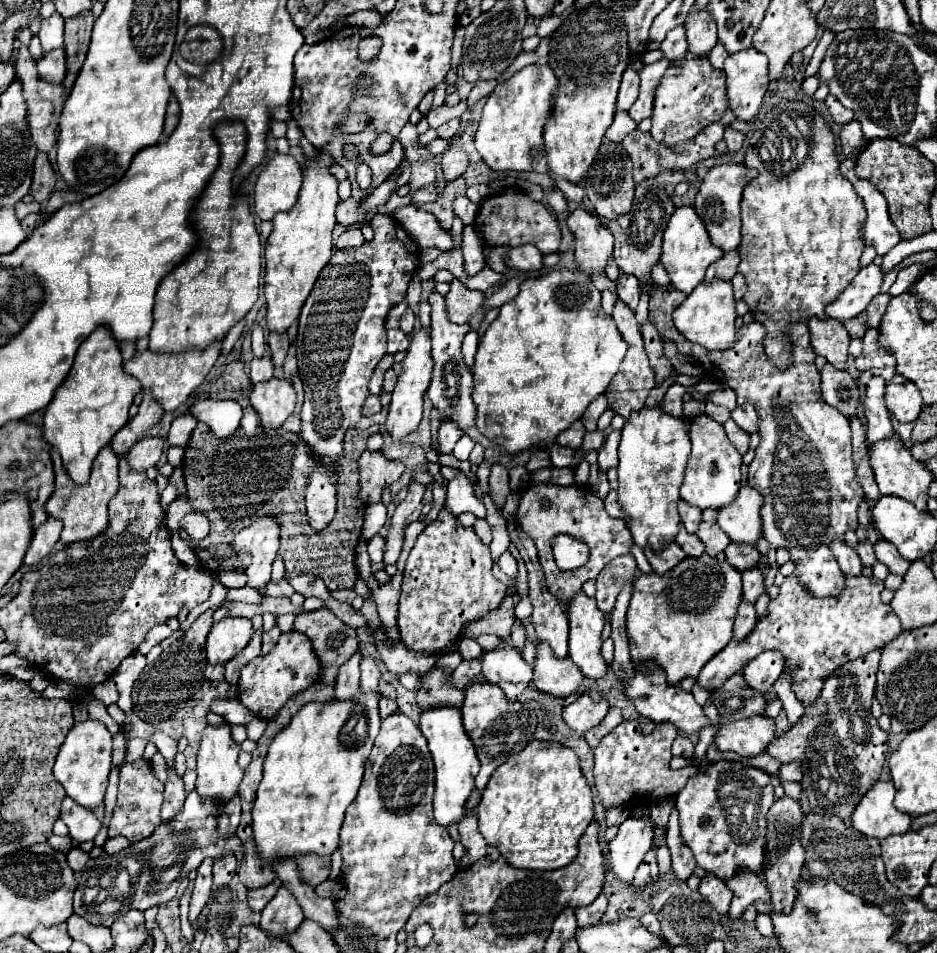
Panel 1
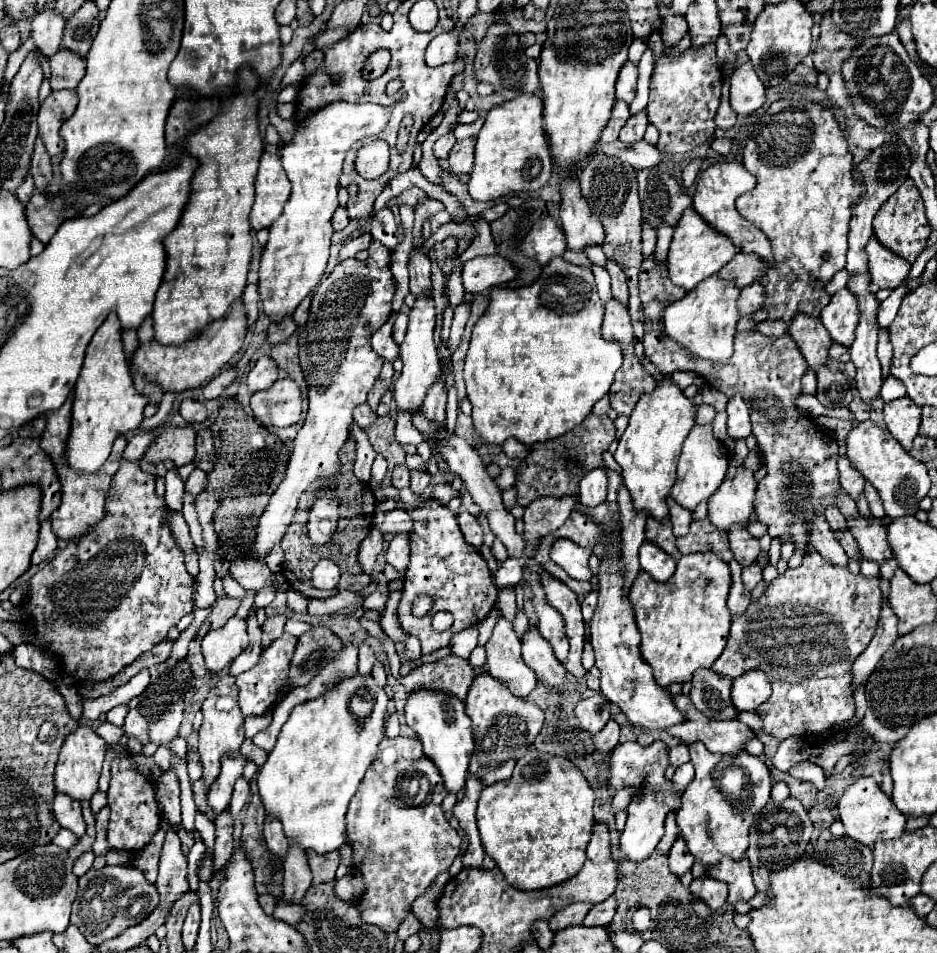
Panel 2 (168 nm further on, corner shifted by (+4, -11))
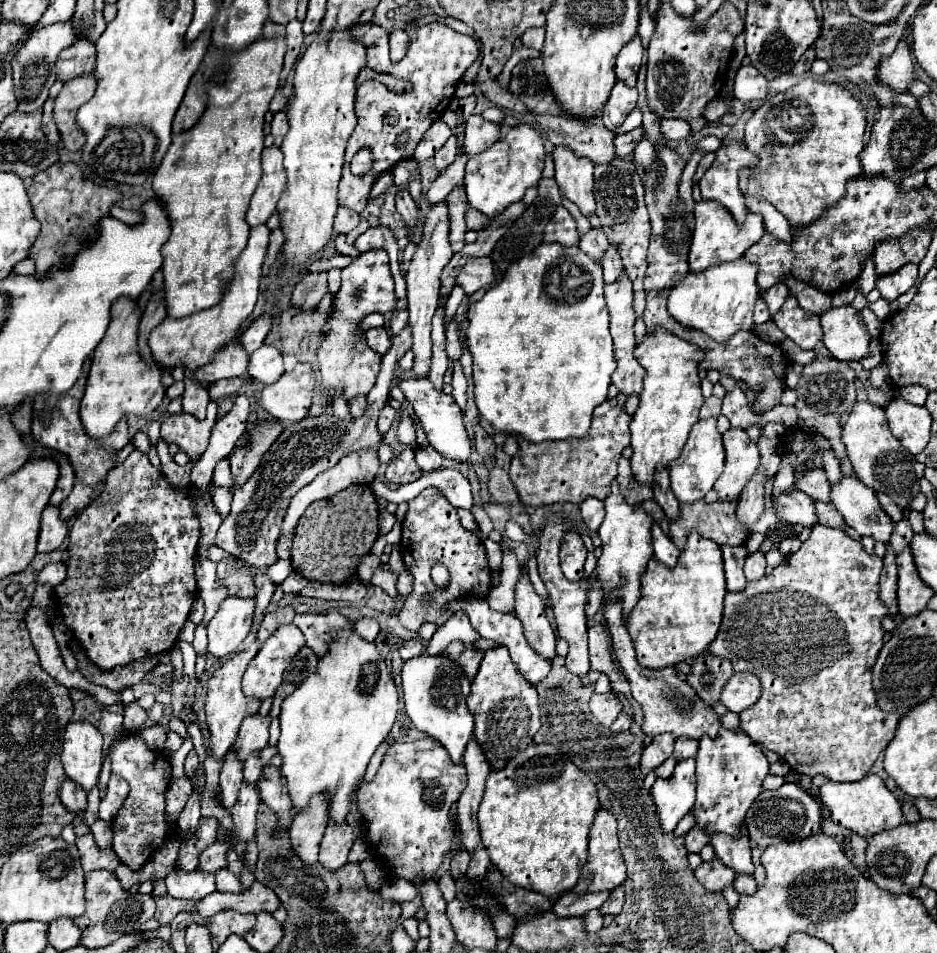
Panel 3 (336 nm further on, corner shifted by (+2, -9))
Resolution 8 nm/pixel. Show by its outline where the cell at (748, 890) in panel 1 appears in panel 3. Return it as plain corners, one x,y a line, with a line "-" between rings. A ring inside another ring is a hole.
742,825
736,837
732,835
712,835
710,843
716,849
718,859
724,861
736,873
754,873
754,865
750,859
750,845
748,845
748,831

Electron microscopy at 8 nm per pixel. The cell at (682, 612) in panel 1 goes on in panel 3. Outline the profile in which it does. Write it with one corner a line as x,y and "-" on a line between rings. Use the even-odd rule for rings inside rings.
692,531
676,567
670,569
664,563
650,559
640,581
640,601
626,615
626,629
634,641
638,663
650,669
660,669
704,655
718,633
726,595
720,547
712,539
704,539

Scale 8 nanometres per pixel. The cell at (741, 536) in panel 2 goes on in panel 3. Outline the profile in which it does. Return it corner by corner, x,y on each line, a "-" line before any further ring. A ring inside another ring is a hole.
758,465
758,469
754,471
752,479
746,483
746,487
738,499
736,513
738,513
738,519
742,523
746,523
746,527
756,523
764,511
764,483
766,483
766,479
768,479
766,469
762,465

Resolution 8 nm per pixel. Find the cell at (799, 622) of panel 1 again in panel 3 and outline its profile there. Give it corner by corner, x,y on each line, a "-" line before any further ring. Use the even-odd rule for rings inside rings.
816,525
812,529
812,535
808,537
808,541
802,543
802,547
788,555
784,559
782,565
778,565
776,569
772,569
770,575
764,575
758,581
748,581
746,587
738,593
726,593
726,601
724,601
724,617
722,617
722,625
718,629
716,639
712,641
712,645
708,647
710,653
720,655
724,659
728,659
734,667
734,671
748,671
758,675
760,683
762,683
762,695
760,699
744,709
740,713
740,727
744,733
748,733
754,743
762,745
768,751
778,753
778,757
790,765
796,773
806,775
806,777
816,777
816,775
824,775
830,781
858,781
862,777
866,777
872,769
872,765
876,763
878,755
886,749
886,745
892,741
896,725
900,721
898,713
884,713
878,707
878,699
876,699
876,691
872,687
872,665
878,659
878,653
884,645
884,631
880,621
888,615
888,607
880,601
880,571
882,571
882,559
876,557
874,553
866,553
864,547
850,539
844,531
834,529
834,527
826,527
826,525

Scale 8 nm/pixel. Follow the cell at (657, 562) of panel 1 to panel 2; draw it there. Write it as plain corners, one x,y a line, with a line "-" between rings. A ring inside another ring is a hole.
648,541
642,543
640,547
640,565
642,565
642,571
650,573
656,581
666,581
676,571
676,561
672,557
666,557
662,549
658,549
656,545
650,545

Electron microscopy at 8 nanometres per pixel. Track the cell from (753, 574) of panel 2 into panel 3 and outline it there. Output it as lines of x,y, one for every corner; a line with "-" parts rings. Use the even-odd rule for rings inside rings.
756,551
754,555
748,555
748,559
744,563
744,575
746,575
748,581
764,577
764,569
766,569
766,559
764,559
762,551

